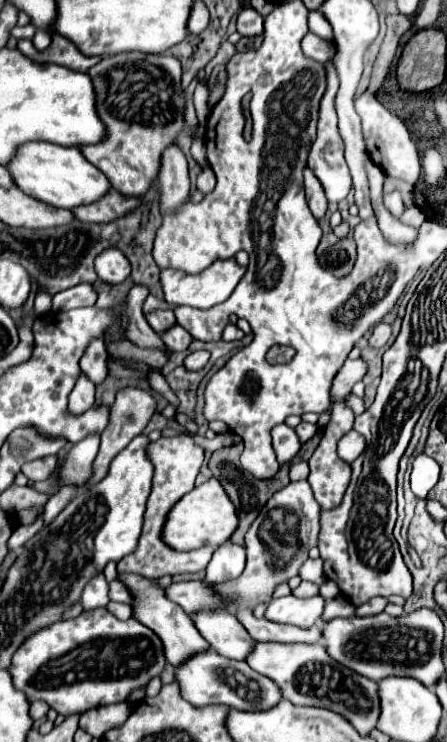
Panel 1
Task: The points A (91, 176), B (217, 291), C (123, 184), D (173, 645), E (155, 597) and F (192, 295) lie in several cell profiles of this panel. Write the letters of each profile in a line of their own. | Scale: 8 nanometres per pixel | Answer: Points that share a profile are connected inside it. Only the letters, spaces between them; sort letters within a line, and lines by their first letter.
A
B F
C
D E

